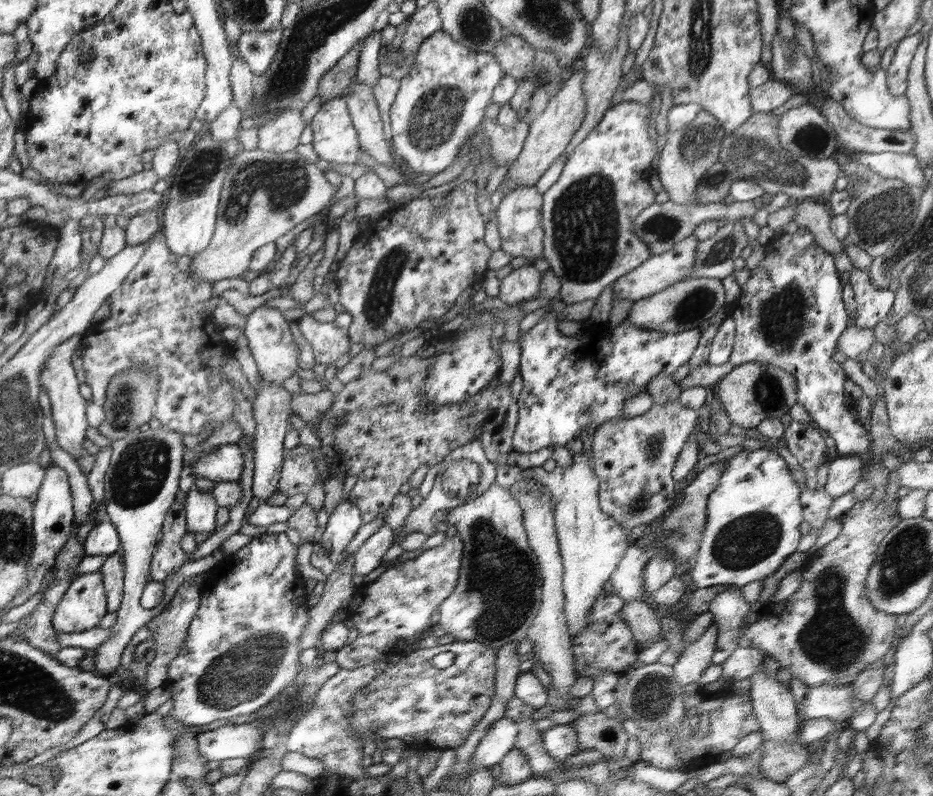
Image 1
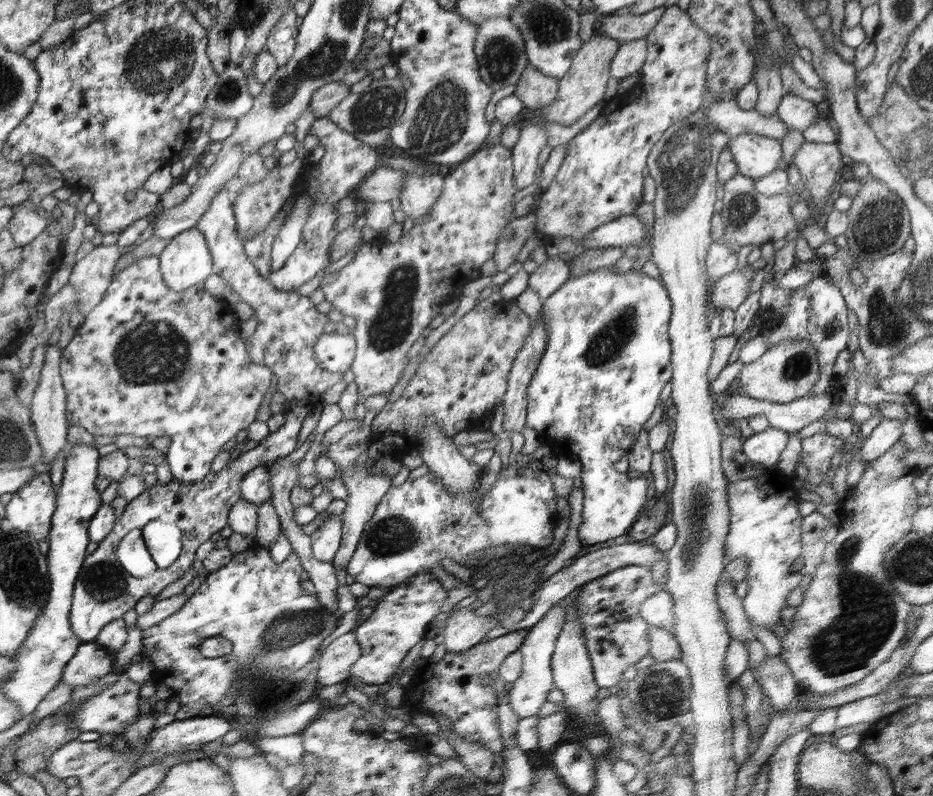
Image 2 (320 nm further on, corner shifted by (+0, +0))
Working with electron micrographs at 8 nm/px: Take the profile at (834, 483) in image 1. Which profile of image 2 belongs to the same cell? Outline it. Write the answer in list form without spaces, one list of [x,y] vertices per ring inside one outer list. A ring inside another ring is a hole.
[[[884,419],[875,427],[870,437],[864,441],[858,454],[868,464],[879,456],[886,454],[903,435],[903,424],[898,419]]]

